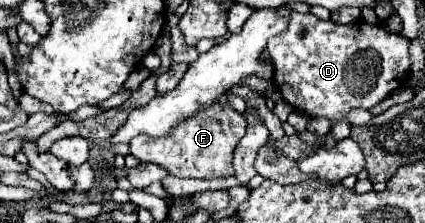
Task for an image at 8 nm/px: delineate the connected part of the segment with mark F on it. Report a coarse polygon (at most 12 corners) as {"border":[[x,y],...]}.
{"border":[[211,105],[129,151],[175,177],[233,175],[247,119]]}

